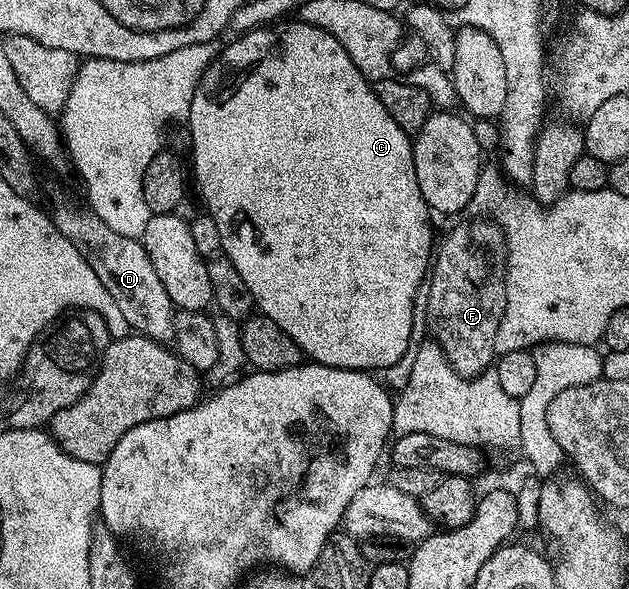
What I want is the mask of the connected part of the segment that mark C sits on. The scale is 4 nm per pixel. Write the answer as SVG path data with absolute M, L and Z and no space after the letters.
M300 19L288 21L267 24L234 36L234 41L218 52L201 76L187 118L189 137L193 140L191 173L197 176L197 189L205 200L204 212L215 219L215 227L219 227L221 253L235 267L235 271L239 271L243 283L247 283L247 291L251 291L253 304L260 316L275 319L275 323L279 323L279 327L283 327L283 331L295 339L310 362L332 369L386 371L403 359L415 334L412 309L415 307L415 297L426 284L431 258L435 253L433 217L416 178L414 142L410 134L405 133L395 119L391 119L387 107L379 103L376 88L361 74L359 67L351 63L351 55L343 51L343 43L339 43L335 35L327 35L327 31L311 27Z

